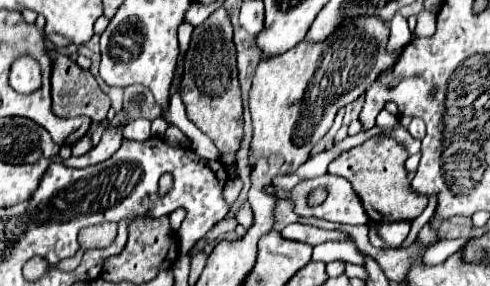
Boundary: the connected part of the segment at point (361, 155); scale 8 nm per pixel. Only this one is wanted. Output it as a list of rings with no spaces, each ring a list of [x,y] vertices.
[[[373,136],[357,148],[341,152],[331,164],[329,172],[335,176],[347,178],[355,192],[359,194],[367,216],[377,224],[397,222],[397,220],[413,220],[427,208],[427,196],[417,194],[411,188],[411,180],[407,178],[405,160],[409,158],[403,144],[399,144],[391,136]]]

